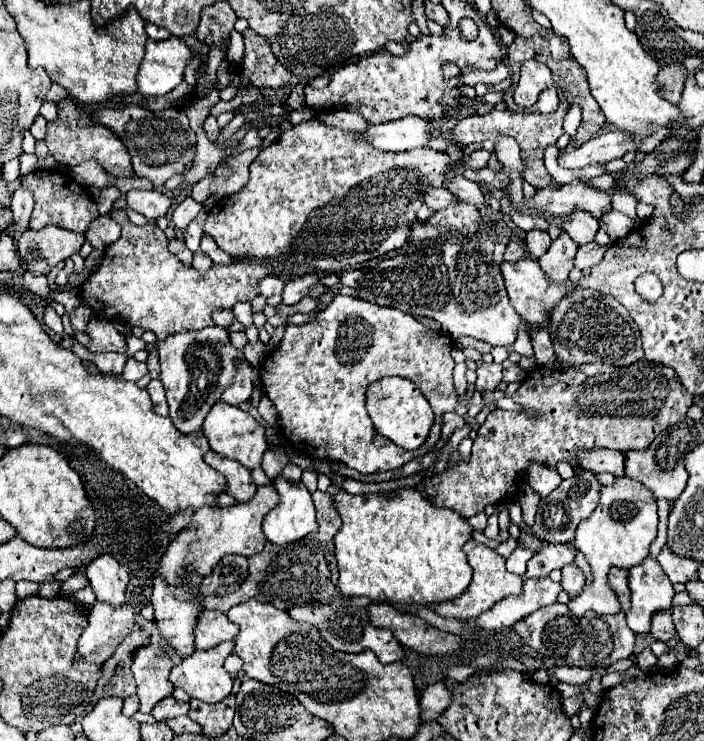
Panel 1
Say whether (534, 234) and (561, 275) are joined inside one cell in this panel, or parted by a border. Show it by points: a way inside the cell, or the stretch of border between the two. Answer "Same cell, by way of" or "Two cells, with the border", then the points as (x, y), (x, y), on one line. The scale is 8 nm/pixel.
Two cells, with the border (536, 260), (539, 259), (539, 257), (542, 257), (549, 250), (552, 241)

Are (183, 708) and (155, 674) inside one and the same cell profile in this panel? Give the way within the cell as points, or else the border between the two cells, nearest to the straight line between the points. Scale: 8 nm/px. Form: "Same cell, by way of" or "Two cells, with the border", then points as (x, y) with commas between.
Two cells, with the border (151, 714), (153, 707), (155, 707), (157, 703), (160, 703), (165, 697), (170, 697), (172, 695)

